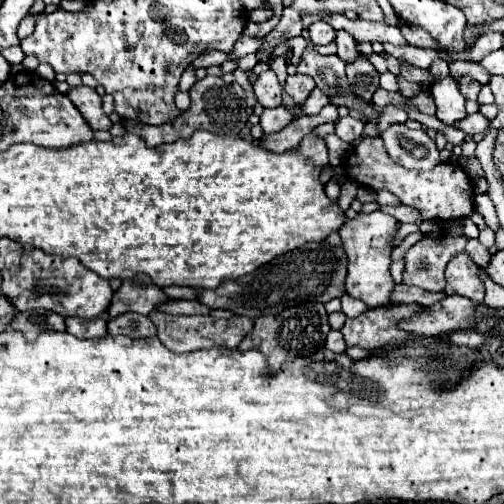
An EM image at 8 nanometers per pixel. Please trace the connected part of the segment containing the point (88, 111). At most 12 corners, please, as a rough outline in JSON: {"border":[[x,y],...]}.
{"border":[[79,85],[67,97],[79,107],[93,131],[109,131],[95,89]]}

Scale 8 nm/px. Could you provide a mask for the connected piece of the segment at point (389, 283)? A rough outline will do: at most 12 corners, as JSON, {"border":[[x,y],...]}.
{"border":[[373,211],[345,221],[347,293],[391,303],[399,221]]}

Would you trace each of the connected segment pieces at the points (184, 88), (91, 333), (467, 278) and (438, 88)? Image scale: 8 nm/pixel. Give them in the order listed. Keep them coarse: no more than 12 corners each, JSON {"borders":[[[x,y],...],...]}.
{"borders":[[[191,66],[183,72],[178,91],[188,92],[197,81]],[[69,317],[67,331],[79,339],[107,335],[107,321]],[[477,265],[459,267],[457,283],[447,283],[447,295],[483,301],[485,289]],[[449,75],[431,85],[437,117],[465,119],[465,97]]]}

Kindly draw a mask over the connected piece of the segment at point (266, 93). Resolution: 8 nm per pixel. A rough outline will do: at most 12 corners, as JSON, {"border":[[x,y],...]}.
{"border":[[269,69],[257,77],[257,101],[281,105],[281,85]]}

